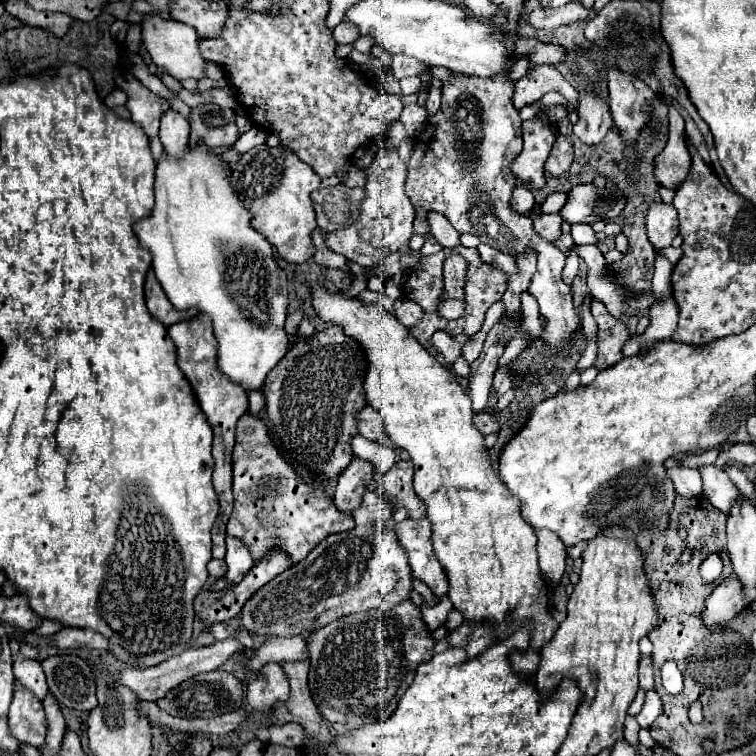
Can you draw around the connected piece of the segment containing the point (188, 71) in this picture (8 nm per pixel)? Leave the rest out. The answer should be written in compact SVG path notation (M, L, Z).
M148 13L146 17L142 17L140 27L142 27L142 43L148 49L152 61L160 69L166 69L178 81L184 81L188 77L198 81L204 77L206 61L202 59L200 49L198 49L198 35L190 25L174 21L174 19L162 19L156 13Z

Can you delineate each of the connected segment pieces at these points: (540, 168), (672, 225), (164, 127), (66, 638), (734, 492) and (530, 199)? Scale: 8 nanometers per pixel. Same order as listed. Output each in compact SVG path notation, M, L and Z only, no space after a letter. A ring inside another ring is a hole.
M538 117L524 121L522 139L524 139L524 149L514 159L512 171L518 179L522 179L532 189L542 189L546 185L544 163L550 155L554 139L556 139L552 135L552 125Z
M652 203L646 211L646 235L652 241L654 249L664 249L672 245L672 239L678 235L678 217L676 209L668 203Z
M168 109L160 121L160 141L164 145L164 151L172 157L182 157L184 149L188 147L188 135L190 135L188 119L178 111Z
M66 627L60 633L56 633L54 639L56 639L56 647L60 649L88 647L88 649L108 649L110 651L110 643L98 631L90 631L90 629Z
M702 465L702 467L698 467L698 471L702 475L704 497L710 499L710 503L716 509L728 513L732 503L740 497L740 491L736 489L736 485L730 481L726 471L716 465Z
M516 187L512 193L512 209L518 213L528 213L534 207L534 195L528 187Z

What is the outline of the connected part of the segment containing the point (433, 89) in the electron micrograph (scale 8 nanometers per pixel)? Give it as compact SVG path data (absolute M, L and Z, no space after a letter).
M432 78L425 105L429 113L435 113L439 110L441 105L441 96L442 82L436 78Z

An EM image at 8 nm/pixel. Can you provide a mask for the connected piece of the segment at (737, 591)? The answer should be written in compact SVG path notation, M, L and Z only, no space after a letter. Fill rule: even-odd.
M732 573L706 599L706 605L704 605L704 611L702 611L704 623L714 625L714 623L730 621L746 605L748 605L748 601L746 601L746 597L742 597L742 585L738 585L738 577L734 577L734 573Z

